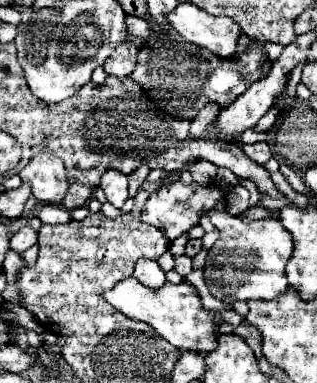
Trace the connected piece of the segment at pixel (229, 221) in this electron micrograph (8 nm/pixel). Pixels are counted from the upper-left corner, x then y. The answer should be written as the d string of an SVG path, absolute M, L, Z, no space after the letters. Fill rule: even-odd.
M210 211L210 221L220 231L218 241L208 251L204 277L210 293L224 305L248 299L276 299L286 293L284 267L292 255L294 239L278 219L260 219L242 223L226 211Z

